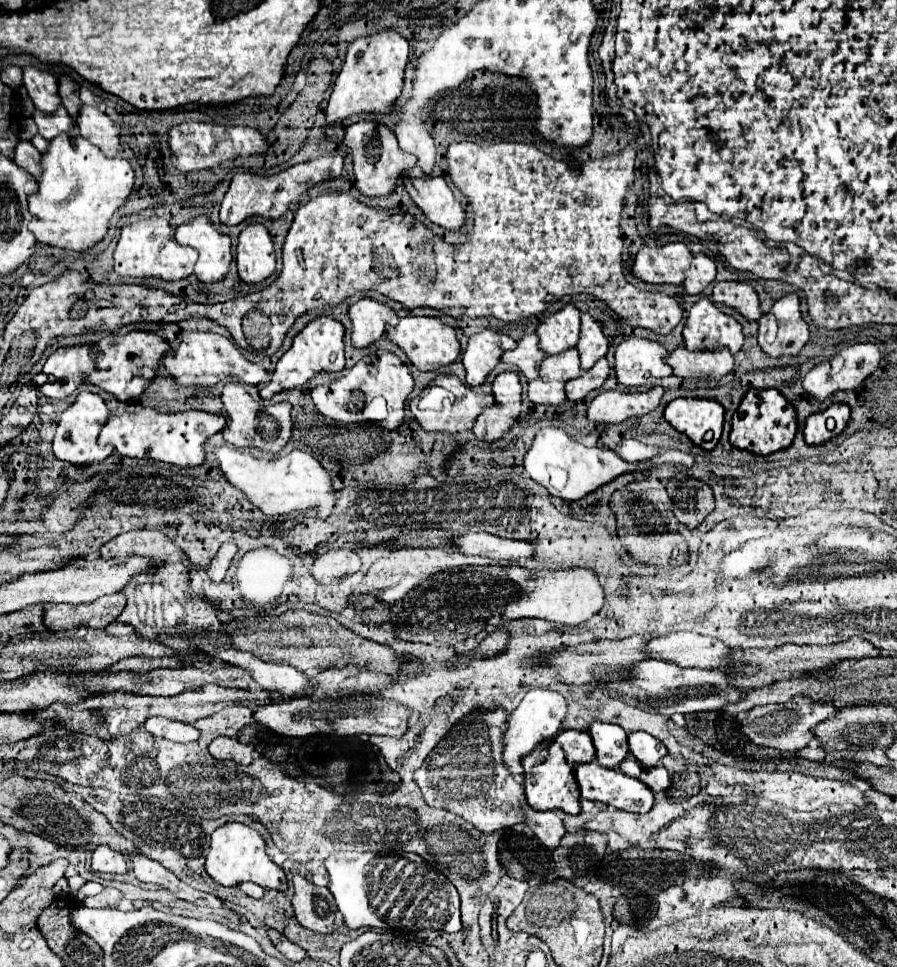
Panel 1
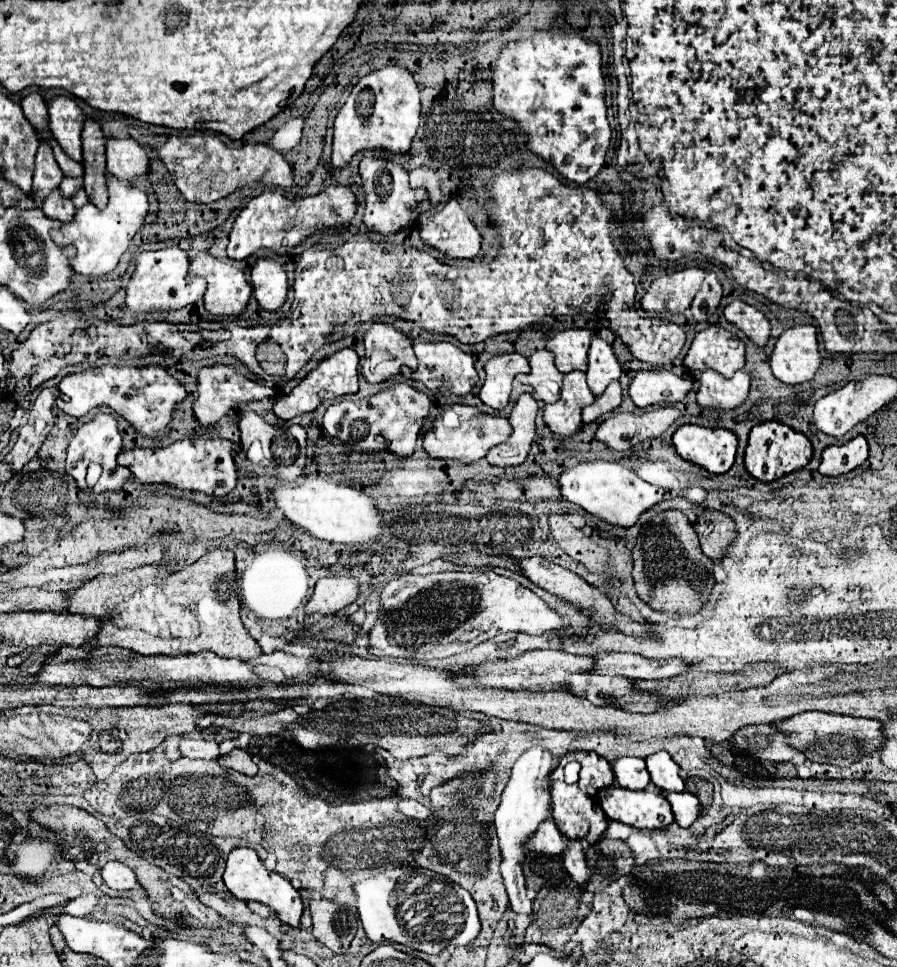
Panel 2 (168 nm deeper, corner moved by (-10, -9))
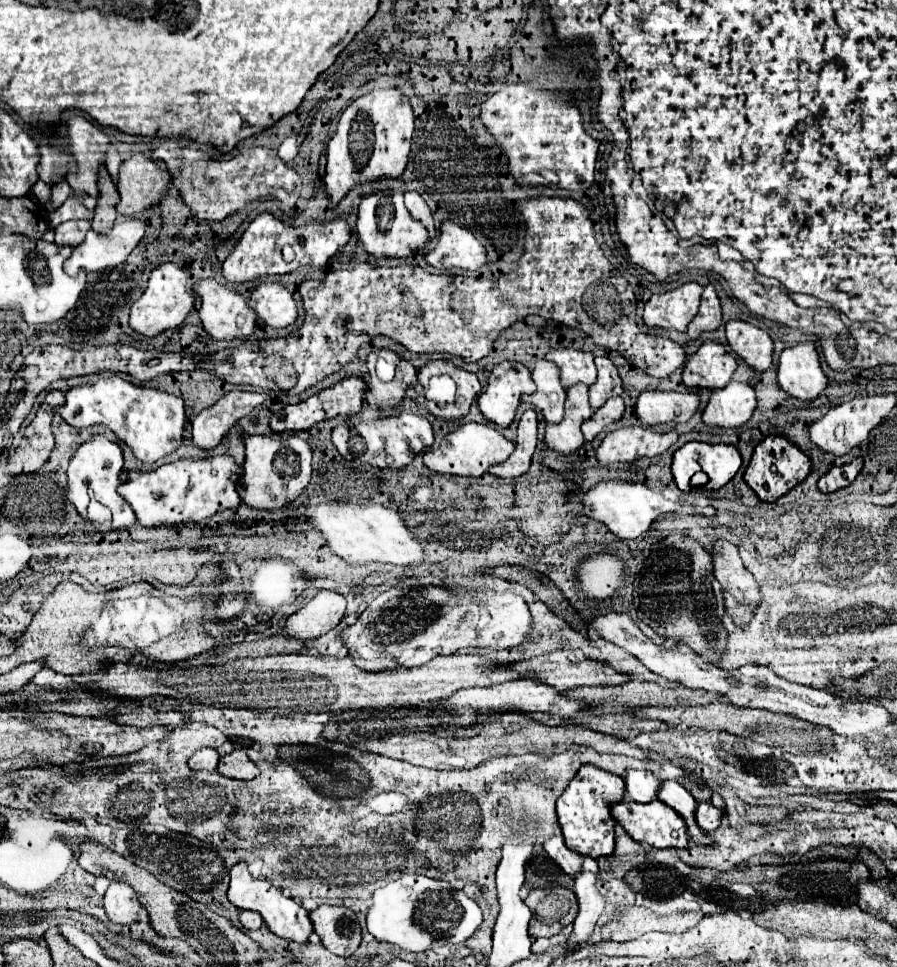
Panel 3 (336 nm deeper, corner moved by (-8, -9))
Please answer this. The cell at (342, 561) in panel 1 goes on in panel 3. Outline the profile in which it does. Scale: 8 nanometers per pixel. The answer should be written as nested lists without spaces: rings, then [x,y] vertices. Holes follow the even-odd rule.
[[[322,590],[312,598],[310,604],[300,608],[296,614],[288,616],[280,632],[288,638],[314,640],[336,628],[344,618],[344,612],[346,612],[346,598],[336,592]]]

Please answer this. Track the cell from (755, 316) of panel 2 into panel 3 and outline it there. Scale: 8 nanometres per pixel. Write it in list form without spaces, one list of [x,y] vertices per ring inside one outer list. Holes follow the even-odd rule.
[[[732,320],[726,324],[726,338],[730,348],[756,372],[766,372],[772,366],[772,340],[770,336],[742,320]]]

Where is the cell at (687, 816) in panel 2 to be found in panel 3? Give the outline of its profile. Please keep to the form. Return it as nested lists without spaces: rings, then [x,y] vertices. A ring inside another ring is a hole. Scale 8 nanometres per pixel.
[[[704,802],[704,804],[698,806],[696,822],[698,822],[698,826],[702,826],[702,830],[712,832],[712,830],[716,830],[716,828],[720,826],[720,818],[722,818],[722,814],[724,814],[722,808],[716,808],[716,806]]]

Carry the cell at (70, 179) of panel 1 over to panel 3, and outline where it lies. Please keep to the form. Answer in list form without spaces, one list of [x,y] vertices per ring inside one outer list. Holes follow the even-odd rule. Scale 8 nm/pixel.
[[[120,218],[108,236],[100,236],[90,230],[84,244],[76,246],[70,260],[66,262],[66,274],[76,276],[78,270],[98,272],[120,266],[138,246],[144,230],[146,224],[136,218]]]

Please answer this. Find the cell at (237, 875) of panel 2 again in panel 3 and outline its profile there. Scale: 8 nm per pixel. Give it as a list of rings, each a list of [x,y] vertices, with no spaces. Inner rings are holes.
[[[238,862],[232,872],[230,872],[230,888],[228,888],[228,900],[238,908],[238,910],[254,910],[262,916],[264,924],[268,926],[270,932],[274,932],[278,938],[284,940],[294,940],[298,944],[308,942],[310,934],[314,932],[314,926],[308,918],[308,912],[296,904],[292,898],[286,898],[278,888],[268,884],[266,880],[254,880],[248,872],[246,862]]]

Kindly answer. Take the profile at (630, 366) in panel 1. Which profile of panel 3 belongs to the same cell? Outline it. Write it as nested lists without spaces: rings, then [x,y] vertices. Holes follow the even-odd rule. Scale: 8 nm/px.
[[[648,390],[640,394],[636,404],[636,414],[646,426],[666,424],[666,422],[688,422],[700,406],[700,398],[692,392],[654,392]]]

